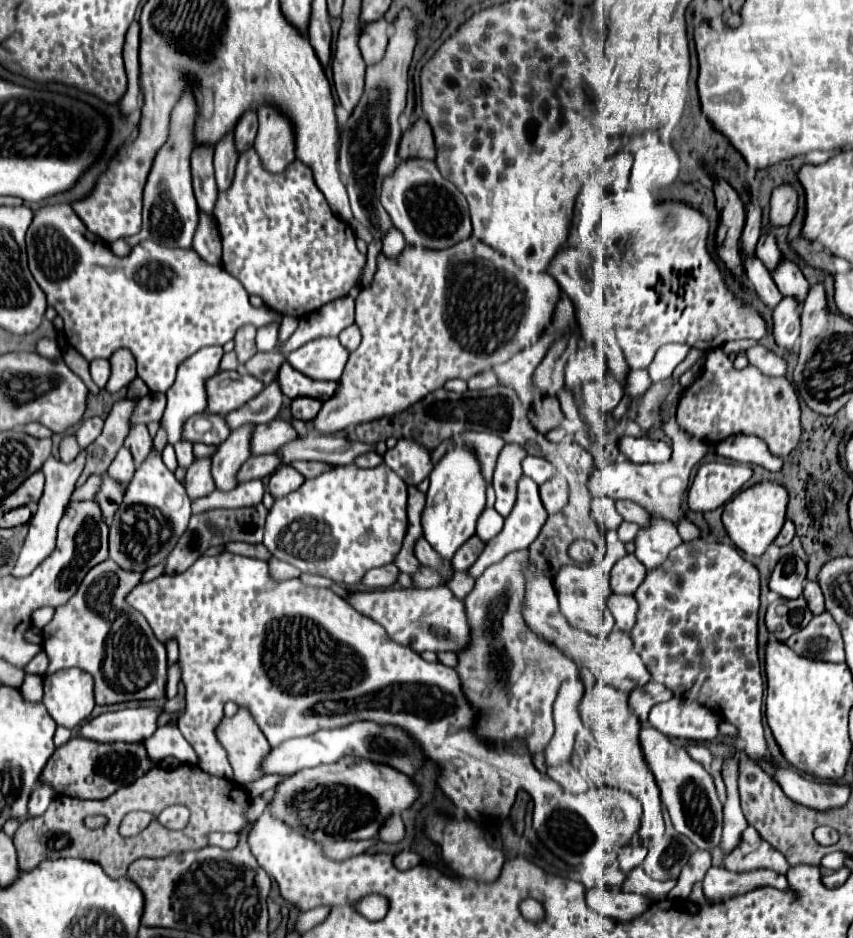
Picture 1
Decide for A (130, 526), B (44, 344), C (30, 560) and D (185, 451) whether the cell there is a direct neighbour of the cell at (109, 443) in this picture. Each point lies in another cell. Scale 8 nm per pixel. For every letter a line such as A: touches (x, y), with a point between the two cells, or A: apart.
A: apart
B: apart
C: touches (83, 468)
D: apart

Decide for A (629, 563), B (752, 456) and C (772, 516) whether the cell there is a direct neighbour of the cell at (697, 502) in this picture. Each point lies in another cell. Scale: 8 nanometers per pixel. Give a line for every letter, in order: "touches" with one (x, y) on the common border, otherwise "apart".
A: apart
B: touches (742, 463)
C: touches (735, 495)

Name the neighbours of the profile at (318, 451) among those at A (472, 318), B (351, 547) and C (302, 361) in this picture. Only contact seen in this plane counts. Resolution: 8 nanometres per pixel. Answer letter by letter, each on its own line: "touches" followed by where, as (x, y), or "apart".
A: touches (327, 434)
B: touches (344, 463)
C: apart

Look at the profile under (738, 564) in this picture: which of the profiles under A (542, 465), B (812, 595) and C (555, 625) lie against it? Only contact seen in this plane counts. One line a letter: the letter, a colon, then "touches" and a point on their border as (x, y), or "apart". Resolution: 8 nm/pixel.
A: apart
B: apart
C: touches (640, 656)

